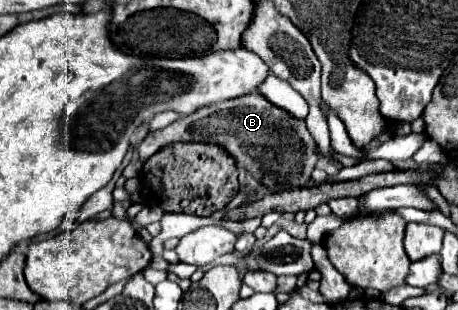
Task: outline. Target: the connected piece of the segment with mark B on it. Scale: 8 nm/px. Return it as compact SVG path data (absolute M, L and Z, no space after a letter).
M256 92L230 102L218 102L200 108L194 114L182 116L170 126L148 134L138 146L140 158L148 160L160 148L176 142L204 142L224 148L246 174L260 182L260 188L266 192L306 188L306 180L312 182L312 170L322 158L316 140L306 128L306 120L294 118Z

